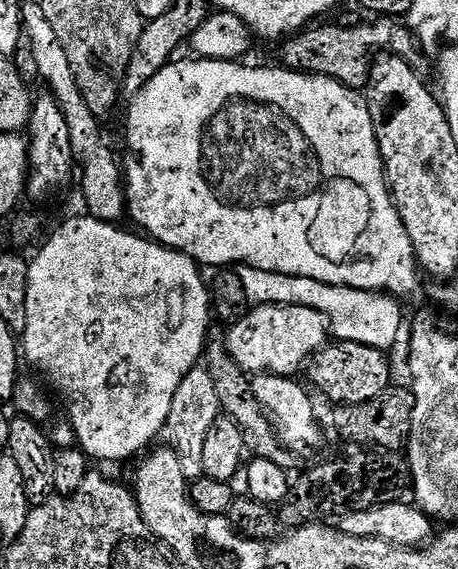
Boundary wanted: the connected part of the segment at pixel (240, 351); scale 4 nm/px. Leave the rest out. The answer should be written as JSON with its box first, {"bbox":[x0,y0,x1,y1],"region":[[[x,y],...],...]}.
{"bbox":[225,305,329,377],"region":[[[260,305],[251,308],[247,316],[227,330],[225,341],[231,357],[245,373],[294,377],[305,360],[306,363],[325,348],[329,337],[327,316],[314,308],[305,305]]]}

